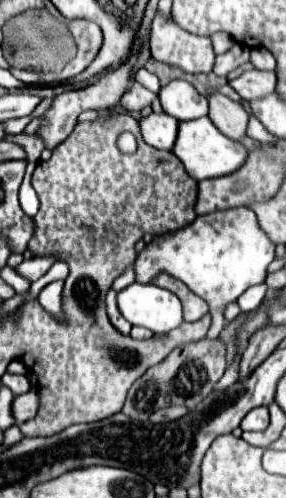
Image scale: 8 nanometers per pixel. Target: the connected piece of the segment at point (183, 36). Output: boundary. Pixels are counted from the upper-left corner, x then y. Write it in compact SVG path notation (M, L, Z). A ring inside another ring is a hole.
M156 16L150 34L150 54L154 60L176 66L184 72L212 72L214 50L210 38L194 36L178 28L174 20Z

